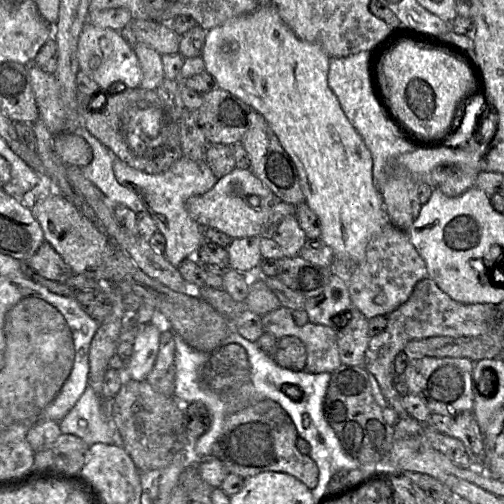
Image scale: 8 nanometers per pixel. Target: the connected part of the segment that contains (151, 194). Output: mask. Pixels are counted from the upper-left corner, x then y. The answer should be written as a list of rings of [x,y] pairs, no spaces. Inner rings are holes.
[[[113,155],[113,171],[121,185],[137,194],[144,210],[155,221],[158,232],[165,238],[164,255],[167,260],[177,268],[185,259],[195,257],[198,248],[205,241],[204,228],[189,215],[185,202],[191,196],[209,191],[218,181],[205,159],[194,161],[183,156],[165,172],[148,174]]]

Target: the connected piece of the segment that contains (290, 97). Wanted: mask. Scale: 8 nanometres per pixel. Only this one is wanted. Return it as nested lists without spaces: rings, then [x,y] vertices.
[[[270,4],[207,31],[201,58],[205,71],[216,79],[220,89],[238,97],[264,117],[294,161],[305,203],[320,220],[320,239],[333,250],[335,258],[360,263],[370,240],[390,221],[373,181],[371,153],[328,85],[329,55],[320,45],[298,38]]]

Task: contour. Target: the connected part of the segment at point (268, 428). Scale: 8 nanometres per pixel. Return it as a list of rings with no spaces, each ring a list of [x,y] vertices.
[[[232,343],[212,352],[200,370],[199,382],[202,387],[217,394],[225,405],[224,425],[211,454],[222,462],[228,474],[245,479],[261,472],[274,471],[294,476],[309,489],[317,485],[317,464],[309,455],[299,451],[298,432],[288,413],[271,399],[252,403],[253,384],[244,347]]]

